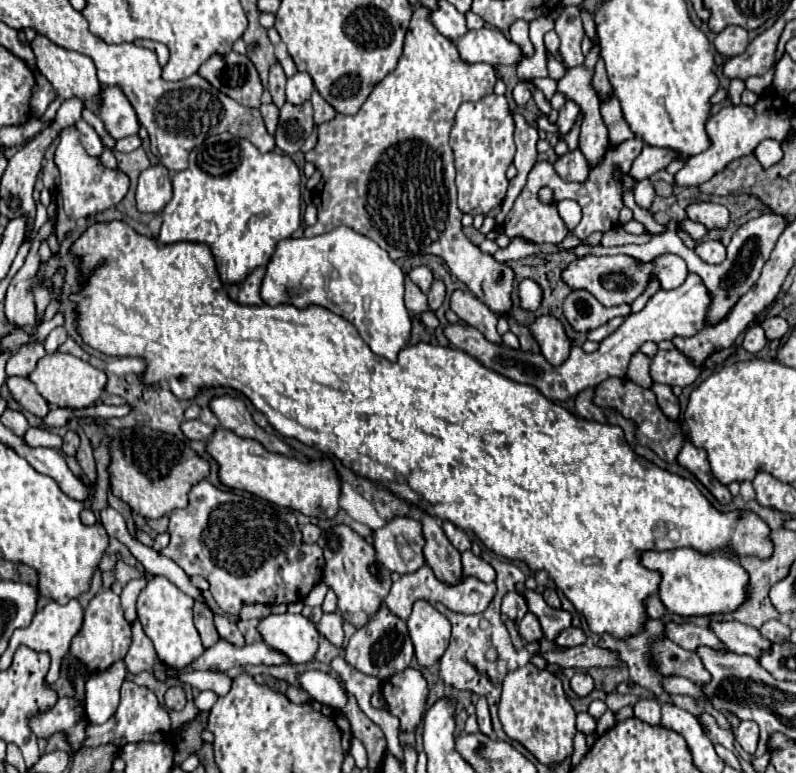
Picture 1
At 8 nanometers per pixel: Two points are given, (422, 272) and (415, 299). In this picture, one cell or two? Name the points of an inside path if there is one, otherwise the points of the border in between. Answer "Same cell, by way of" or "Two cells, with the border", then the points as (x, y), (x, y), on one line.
Two cells, with the border (406, 276), (410, 277), (410, 280), (422, 292), (427, 293)

